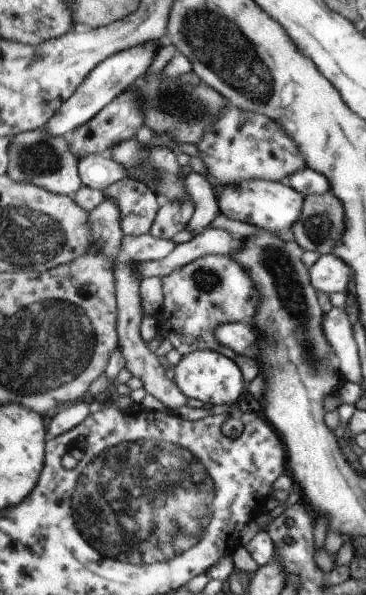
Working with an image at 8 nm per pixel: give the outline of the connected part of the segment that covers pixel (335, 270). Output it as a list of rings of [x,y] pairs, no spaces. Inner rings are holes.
[[[334,254],[320,255],[310,266],[310,283],[314,290],[329,295],[332,292],[344,292],[350,280],[350,268]]]

